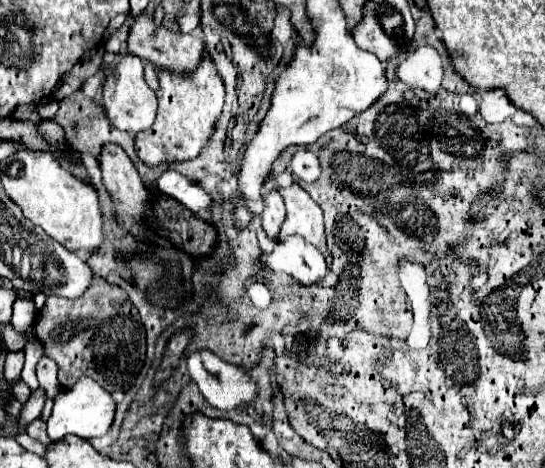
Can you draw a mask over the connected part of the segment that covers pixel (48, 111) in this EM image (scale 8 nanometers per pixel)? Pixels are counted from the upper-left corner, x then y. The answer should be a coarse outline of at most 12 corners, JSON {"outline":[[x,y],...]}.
{"outline":[[50,99],[37,105],[41,119],[53,119],[58,101]]}

